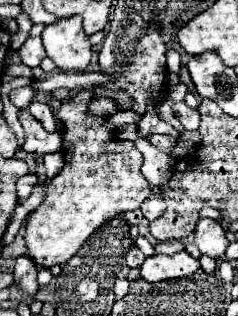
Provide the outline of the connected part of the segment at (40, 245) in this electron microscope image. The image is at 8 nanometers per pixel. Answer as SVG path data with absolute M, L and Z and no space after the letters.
M79 90L73 98L61 104L59 118L65 122L65 166L55 178L45 180L45 198L27 216L25 242L29 256L37 266L51 268L53 264L65 264L99 226L127 210L139 208L143 200L153 194L149 182L139 170L143 156L137 148L115 154L103 152L103 146L117 140L117 128L107 122L107 116L89 112L93 98L95 96L91 90Z

